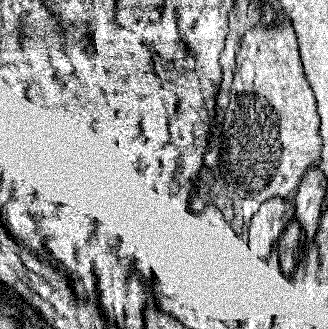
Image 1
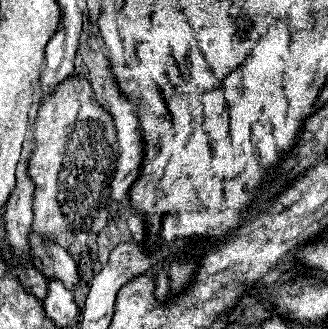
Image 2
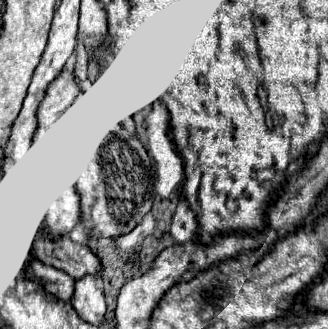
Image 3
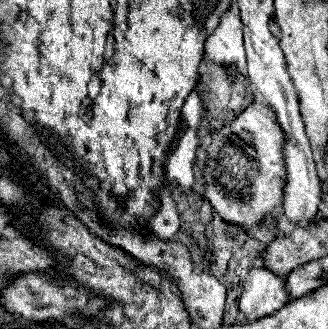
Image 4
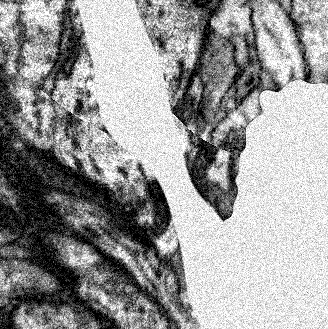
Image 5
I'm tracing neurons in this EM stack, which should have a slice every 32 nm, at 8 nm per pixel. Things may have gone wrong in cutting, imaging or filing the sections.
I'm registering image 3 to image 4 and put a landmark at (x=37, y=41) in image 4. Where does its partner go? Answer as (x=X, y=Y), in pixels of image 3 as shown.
(x=319, y=41)

